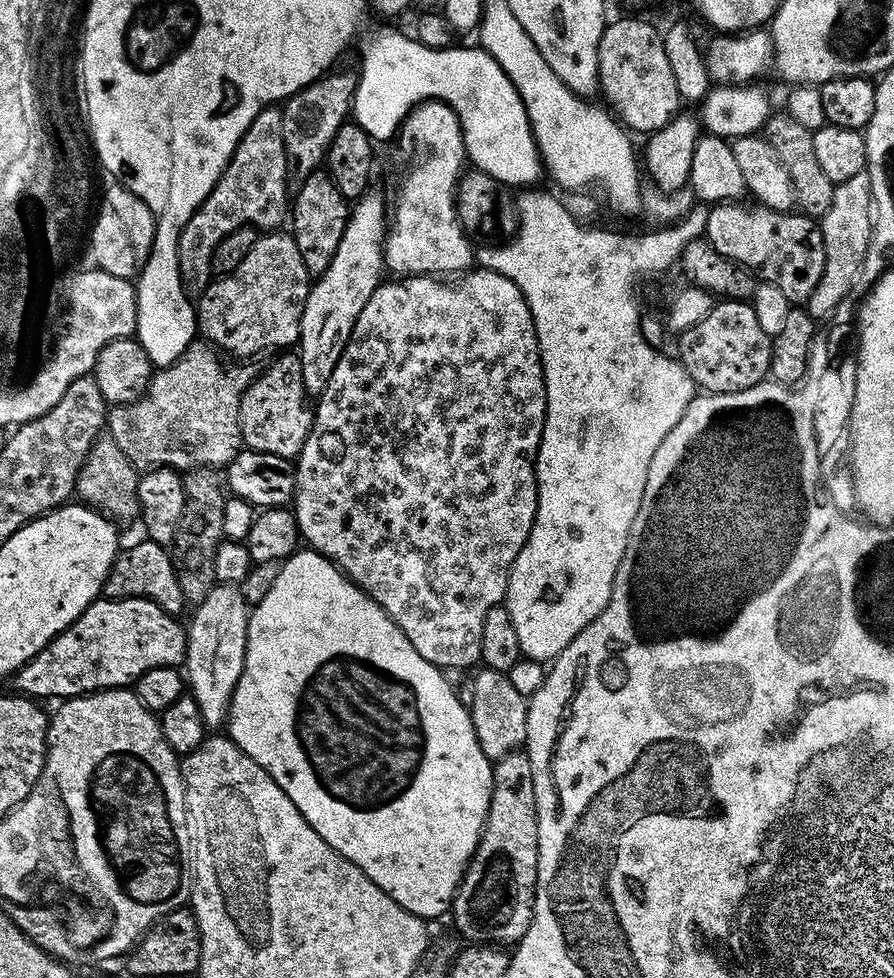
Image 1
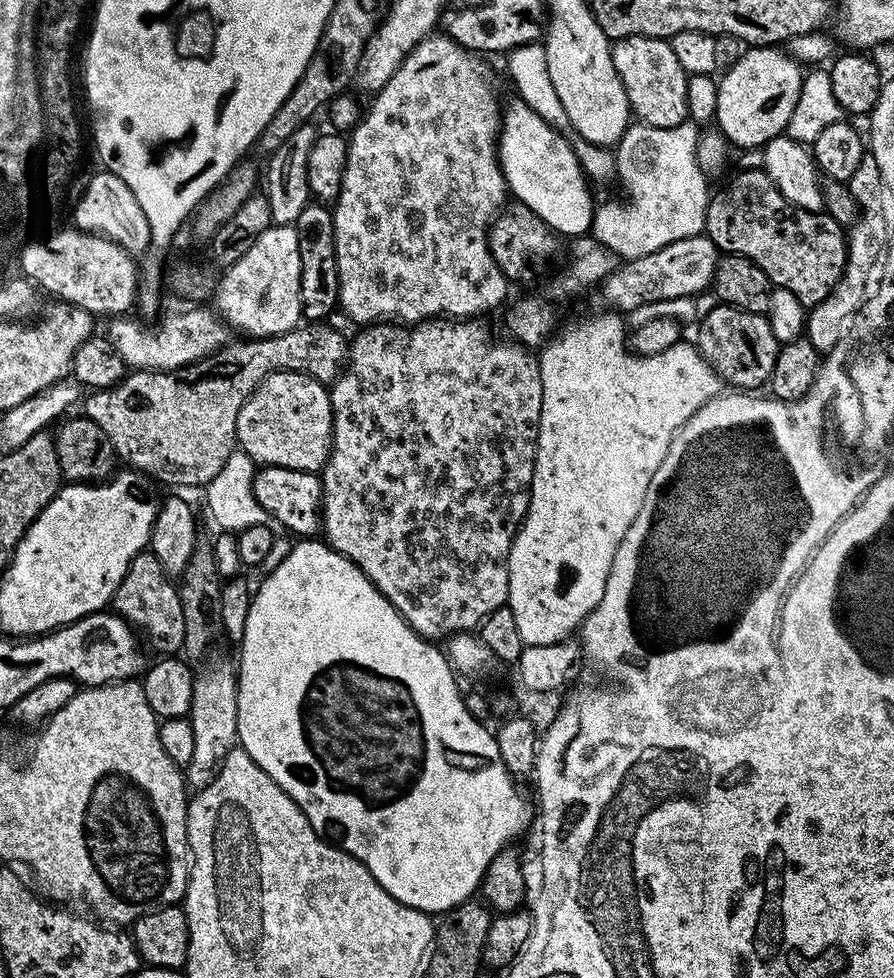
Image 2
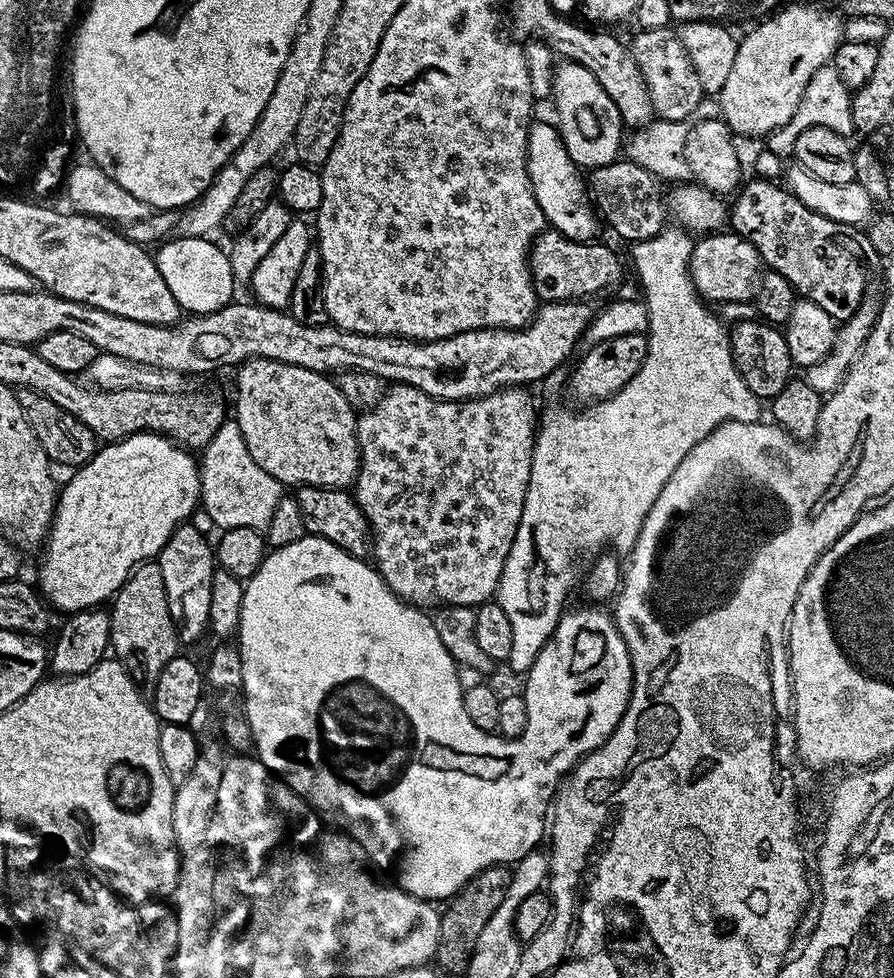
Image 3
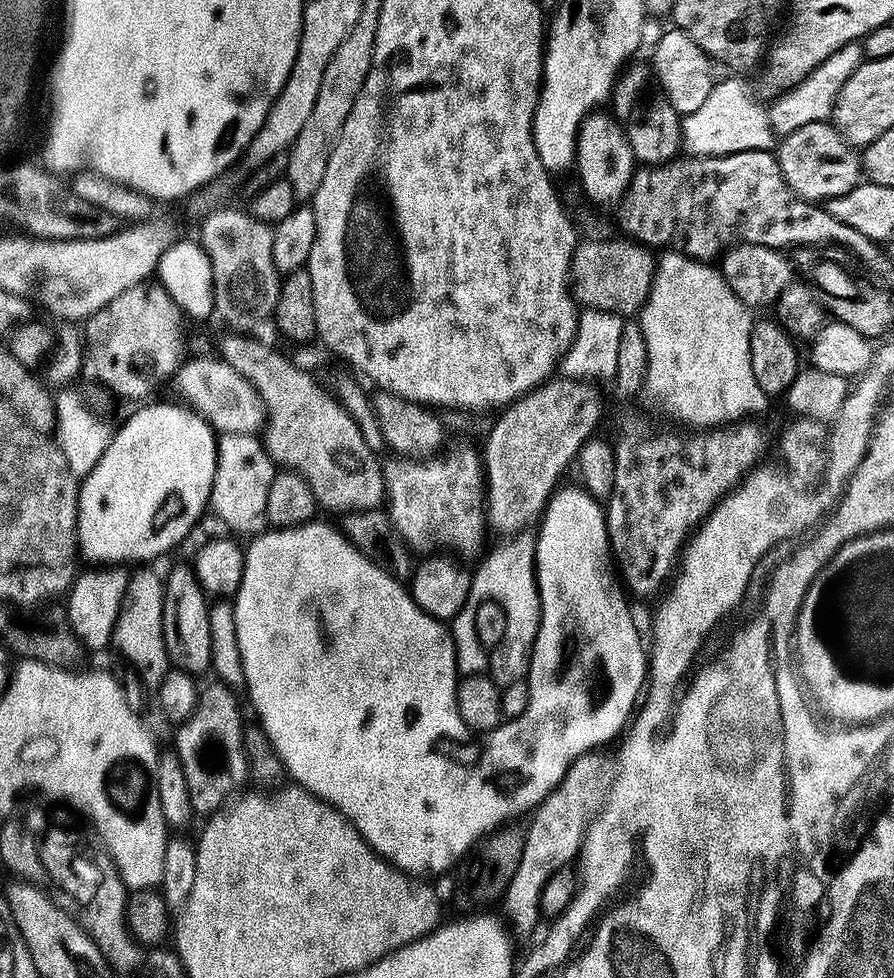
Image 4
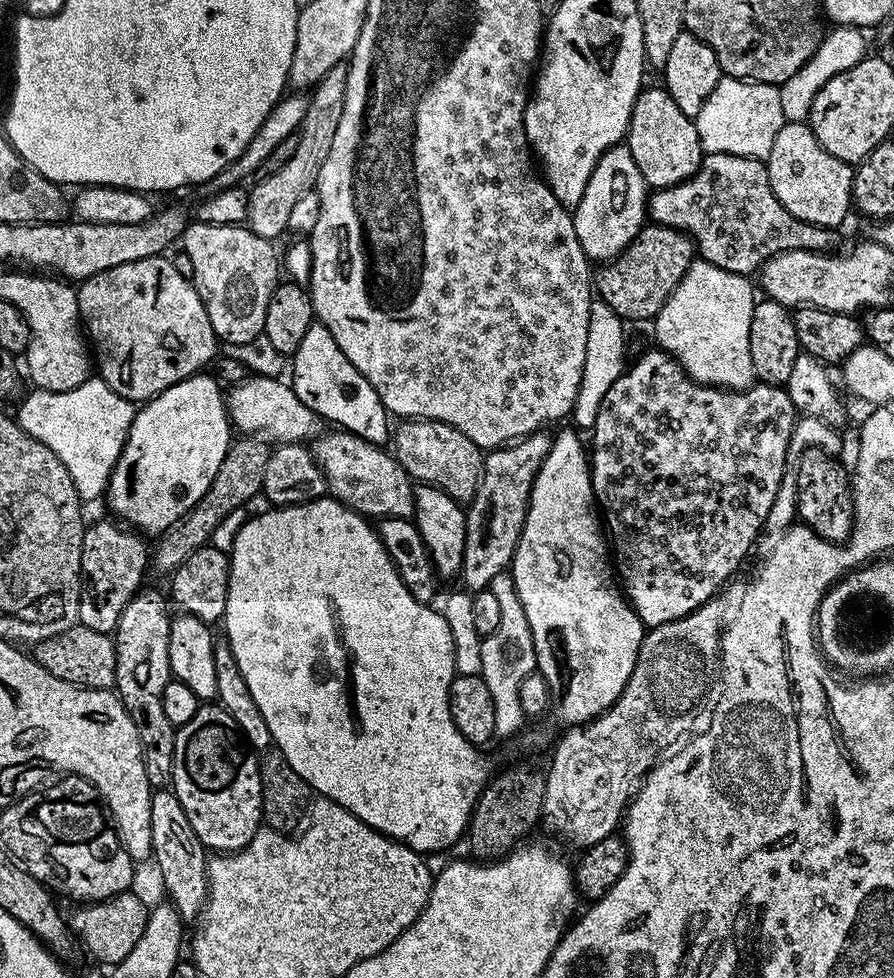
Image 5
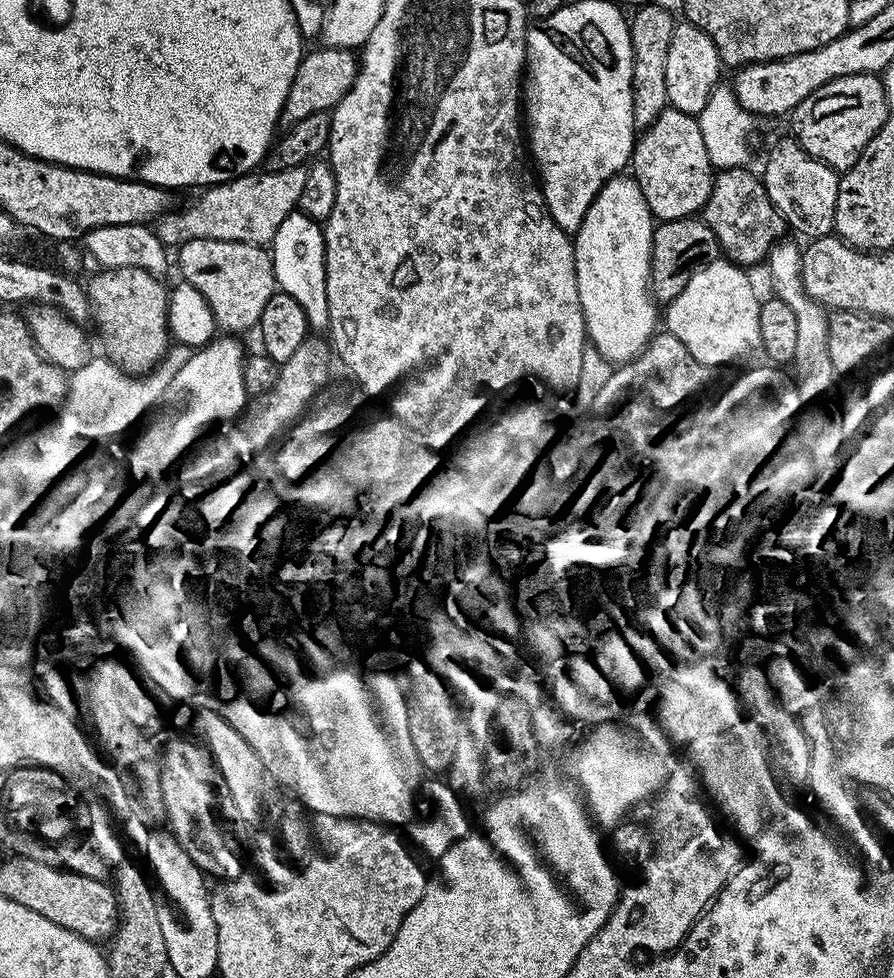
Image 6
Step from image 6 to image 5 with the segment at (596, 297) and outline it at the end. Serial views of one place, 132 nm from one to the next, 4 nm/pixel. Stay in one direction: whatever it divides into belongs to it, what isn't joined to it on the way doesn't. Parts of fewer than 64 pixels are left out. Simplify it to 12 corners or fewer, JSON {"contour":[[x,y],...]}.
{"contour":[[627,143],[598,158],[572,212],[592,262],[646,223],[646,185]]}

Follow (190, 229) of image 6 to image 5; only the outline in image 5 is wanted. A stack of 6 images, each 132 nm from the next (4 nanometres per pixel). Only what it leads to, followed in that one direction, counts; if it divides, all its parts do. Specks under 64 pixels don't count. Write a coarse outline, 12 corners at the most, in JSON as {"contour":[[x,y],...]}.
{"contour":[[348,64],[311,89],[300,141],[256,180],[247,227],[273,242],[313,191],[346,102]]}

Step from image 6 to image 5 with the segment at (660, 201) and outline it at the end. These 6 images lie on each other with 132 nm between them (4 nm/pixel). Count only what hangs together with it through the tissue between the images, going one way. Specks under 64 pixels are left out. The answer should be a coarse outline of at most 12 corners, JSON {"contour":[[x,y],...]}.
{"contour":[[663,86],[636,96],[626,143],[645,185],[681,184],[706,155]]}

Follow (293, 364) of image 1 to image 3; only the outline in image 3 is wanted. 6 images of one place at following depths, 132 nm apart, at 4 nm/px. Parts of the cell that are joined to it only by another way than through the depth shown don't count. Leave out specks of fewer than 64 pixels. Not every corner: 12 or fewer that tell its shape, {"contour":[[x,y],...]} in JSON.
{"contour":[[236,372],[246,449],[280,485],[343,488],[357,413],[335,379]]}

